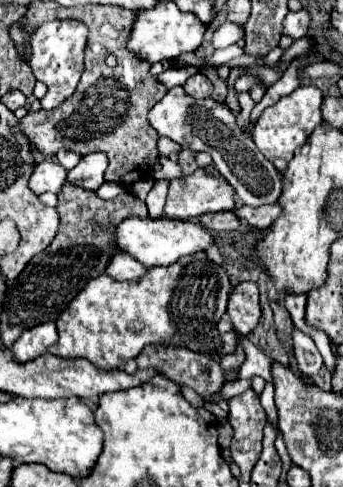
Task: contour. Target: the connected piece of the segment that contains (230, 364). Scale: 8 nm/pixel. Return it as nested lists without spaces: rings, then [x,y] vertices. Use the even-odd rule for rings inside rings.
[[[238,344],[237,349],[232,354],[221,356],[220,366],[224,373],[230,373],[238,370],[241,364],[245,361],[245,353],[243,348]]]

